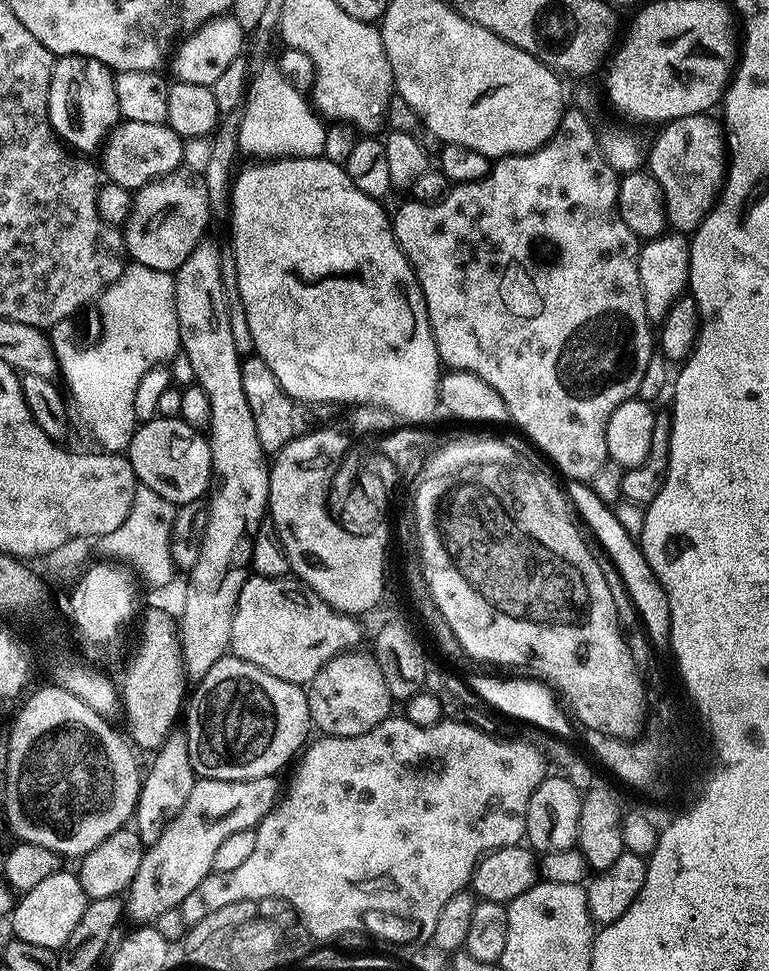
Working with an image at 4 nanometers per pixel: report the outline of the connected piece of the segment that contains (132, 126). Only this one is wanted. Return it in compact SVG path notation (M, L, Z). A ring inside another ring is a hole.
M124 120L116 125L108 133L108 139L103 145L104 152L104 172L107 179L113 184L122 186L129 190L139 190L145 188L154 180L159 180L179 169L184 162L184 140L176 131L168 127L167 123L154 124L152 122L130 122Z

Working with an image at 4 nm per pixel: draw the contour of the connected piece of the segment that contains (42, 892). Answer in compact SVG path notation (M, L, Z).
M61 870L50 874L50 878L42 878L42 882L34 886L34 890L23 893L15 901L10 913L11 935L22 942L31 942L34 946L59 950L66 938L74 934L74 926L78 926L88 901L88 895L84 892L82 882L75 871Z

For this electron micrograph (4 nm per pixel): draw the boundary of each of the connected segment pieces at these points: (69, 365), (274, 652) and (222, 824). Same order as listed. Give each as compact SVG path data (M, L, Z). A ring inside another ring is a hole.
M133 263L125 268L122 278L114 286L105 290L98 301L100 308L100 337L96 344L83 348L68 336L64 324L56 324L50 329L52 350L56 355L56 367L59 375L64 375L63 387L70 401L71 411L84 423L88 432L93 432L100 440L121 440L127 442L136 433L138 421L134 414L134 390L142 382L142 374L154 366L171 361L181 351L178 334L178 314L174 306L174 276L171 272L150 270L146 266Z
M252 574L245 579L238 594L230 652L231 655L266 670L266 674L282 678L282 682L307 686L312 683L318 670L326 666L326 662L361 647L360 639L364 636L364 628L356 620L359 619L355 615L331 608L313 588L295 578Z
M276 776L253 780L197 779L190 798L186 798L186 806L182 806L167 830L145 851L142 866L138 866L138 874L134 874L134 882L126 893L127 915L132 915L136 922L155 922L158 914L179 908L182 898L212 873L218 846L230 834L255 829L277 806L282 796L278 781Z

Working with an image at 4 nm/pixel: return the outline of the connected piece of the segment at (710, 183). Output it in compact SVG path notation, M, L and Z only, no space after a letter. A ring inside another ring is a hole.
M701 114L698 116L687 116L686 118L678 118L677 120L670 120L667 124L663 125L659 129L660 132L656 136L656 141L652 144L652 149L647 149L646 152L646 168L647 171L651 172L652 176L658 182L658 186L662 190L662 194L664 195L664 208L668 212L668 222L669 225L675 231L681 234L691 234L696 231L696 228L704 221L704 215L706 215L709 210L712 208L712 205L716 202L716 197L720 194L720 189L726 179L726 138L722 133L721 127L711 120L711 115Z

